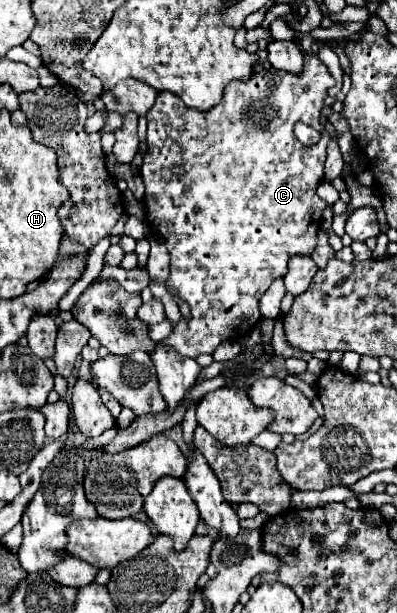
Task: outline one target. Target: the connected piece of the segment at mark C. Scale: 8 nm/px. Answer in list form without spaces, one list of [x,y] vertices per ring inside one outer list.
[[[305,53],[303,57],[305,57],[305,67],[299,75],[293,75],[287,71],[277,71],[277,69],[263,69],[263,71],[253,71],[253,75],[247,81],[231,81],[223,91],[221,103],[211,107],[207,113],[197,113],[183,105],[175,105],[177,97],[169,91],[159,93],[155,105],[147,113],[147,151],[143,155],[143,165],[141,165],[143,167],[143,183],[145,183],[145,217],[147,217],[147,223],[151,225],[151,229],[157,235],[161,235],[161,239],[165,241],[167,251],[171,255],[171,263],[169,263],[171,275],[169,275],[167,283],[169,283],[169,287],[179,291],[181,299],[185,299],[189,303],[191,315],[193,315],[191,321],[179,321],[179,325],[173,327],[173,333],[163,343],[175,347],[185,357],[195,359],[201,353],[213,353],[215,347],[223,341],[241,341],[259,323],[259,319],[261,319],[259,301],[277,277],[285,277],[289,259],[295,255],[307,257],[317,247],[317,231],[321,227],[321,219],[323,219],[323,211],[327,209],[327,203],[317,197],[315,189],[323,181],[323,175],[325,175],[323,169],[325,169],[329,137],[323,135],[321,137],[323,141],[319,141],[313,147],[307,147],[307,145],[301,145],[299,139],[295,137],[293,125],[297,121],[303,121],[305,125],[311,125],[323,133],[323,125],[319,123],[323,99],[327,97],[327,89],[335,85],[335,79],[331,77],[327,65],[317,55]]]

